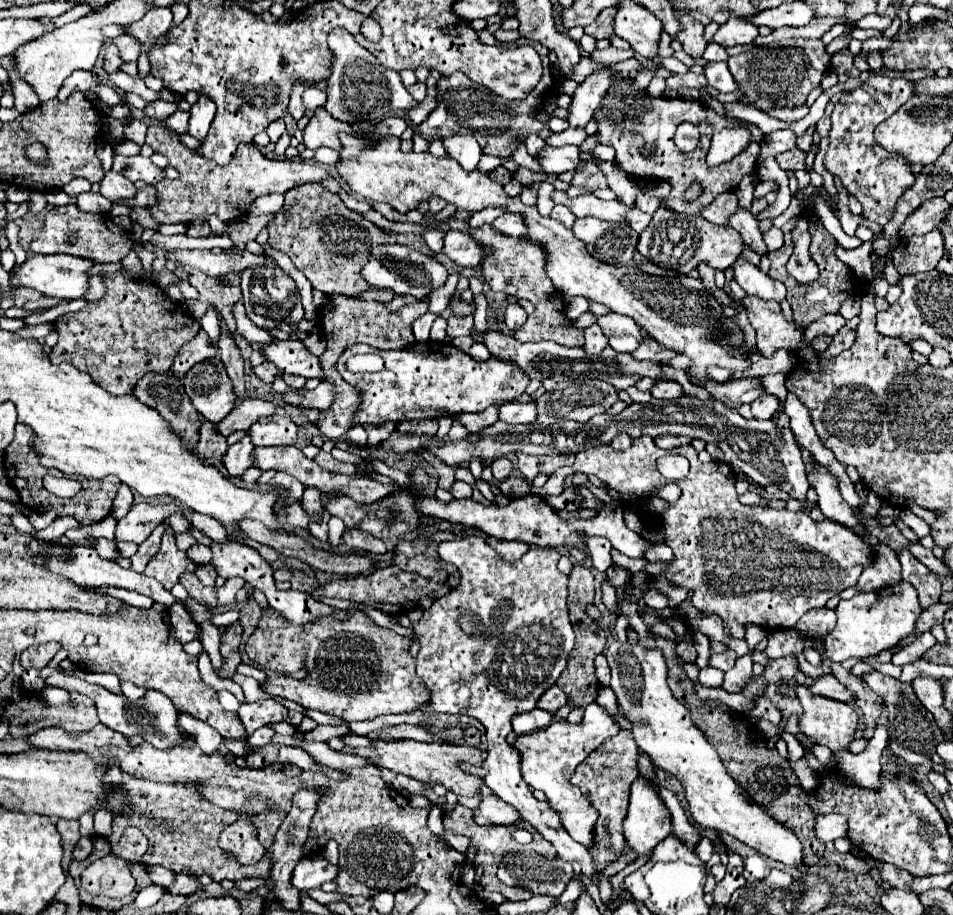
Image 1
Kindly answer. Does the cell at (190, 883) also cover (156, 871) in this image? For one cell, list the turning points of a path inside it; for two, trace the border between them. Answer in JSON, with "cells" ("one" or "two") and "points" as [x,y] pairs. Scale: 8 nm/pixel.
{"cells":"two","points":[[167,889],[176,881],[178,874]]}

